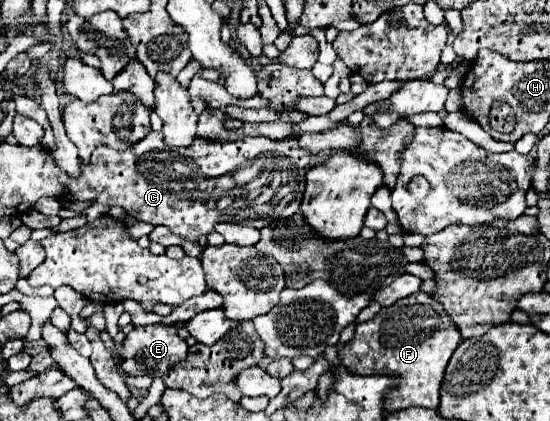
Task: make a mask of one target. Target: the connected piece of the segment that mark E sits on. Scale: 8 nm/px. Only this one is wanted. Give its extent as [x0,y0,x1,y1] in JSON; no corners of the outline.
[119,323,187,377]

